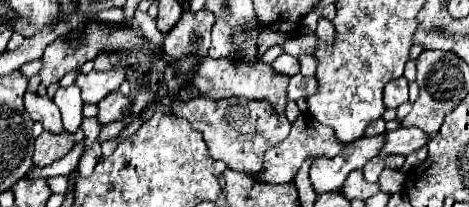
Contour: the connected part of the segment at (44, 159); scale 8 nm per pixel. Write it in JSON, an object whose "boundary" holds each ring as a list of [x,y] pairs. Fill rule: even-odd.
{"boundary":[[[45,131],[35,139],[33,163],[39,167],[51,165],[53,161],[63,159],[71,147],[73,147],[73,135],[71,133],[63,133],[61,137],[55,137],[55,135]]]}

